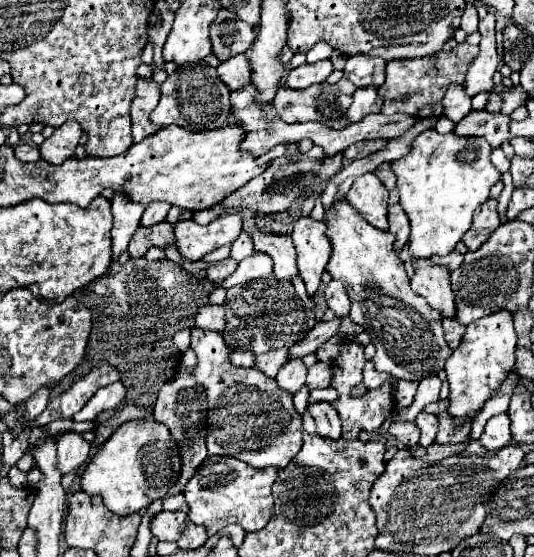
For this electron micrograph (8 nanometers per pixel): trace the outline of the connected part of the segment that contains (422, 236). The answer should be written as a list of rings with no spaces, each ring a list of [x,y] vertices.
[[[426,130],[412,142],[410,152],[390,162],[390,170],[396,174],[396,188],[400,192],[400,206],[406,212],[410,220],[410,256],[414,258],[430,258],[430,256],[444,256],[454,250],[456,242],[464,236],[464,232],[470,228],[472,212],[484,204],[490,196],[490,188],[500,180],[500,172],[490,162],[490,152],[486,140],[480,136],[458,136],[454,132],[450,134],[438,134],[436,130]]]

